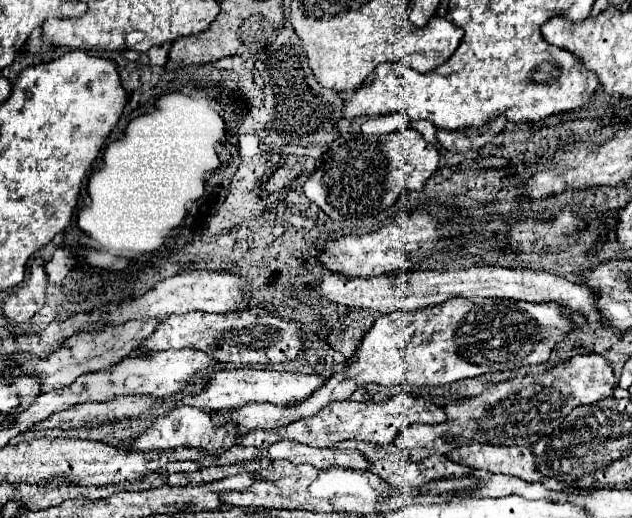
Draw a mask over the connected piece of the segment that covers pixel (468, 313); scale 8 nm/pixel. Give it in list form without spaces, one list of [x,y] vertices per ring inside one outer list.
[[[473,297],[452,298],[445,302],[445,305],[435,305],[426,307],[419,311],[395,311],[393,313],[381,315],[375,325],[369,329],[369,333],[363,337],[355,363],[347,365],[343,371],[333,373],[317,393],[311,393],[301,405],[269,405],[269,403],[257,403],[257,405],[245,405],[243,409],[231,409],[231,411],[219,411],[213,417],[221,417],[221,421],[237,421],[237,429],[241,429],[239,437],[243,433],[255,431],[255,429],[275,429],[289,425],[297,419],[311,417],[325,405],[333,401],[345,401],[349,399],[359,387],[367,383],[379,383],[379,385],[449,385],[461,379],[477,377],[483,373],[493,373],[493,371],[509,371],[517,369],[523,365],[531,363],[545,363],[555,349],[559,341],[563,341],[571,331],[585,327],[587,321],[585,317],[573,313],[571,309],[561,307],[559,303],[529,303],[529,301],[513,301],[513,299],[483,298]]]

